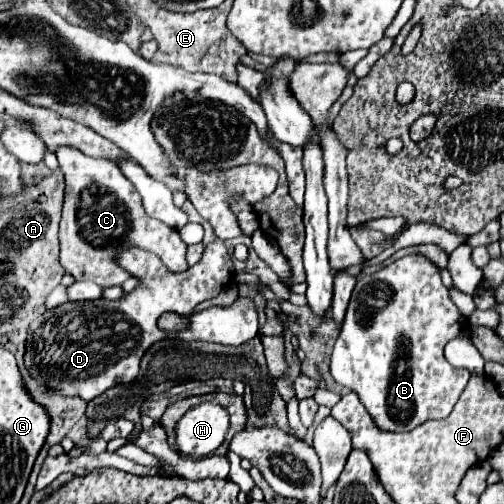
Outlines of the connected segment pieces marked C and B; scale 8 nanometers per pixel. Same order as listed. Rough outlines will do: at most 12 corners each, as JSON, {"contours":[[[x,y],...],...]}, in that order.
{"contours":[[[61,146],[61,266],[123,286],[115,258],[187,270],[187,244],[149,218],[117,164]],[[435,264],[357,282],[329,364],[379,428],[449,416],[467,320]]]}

